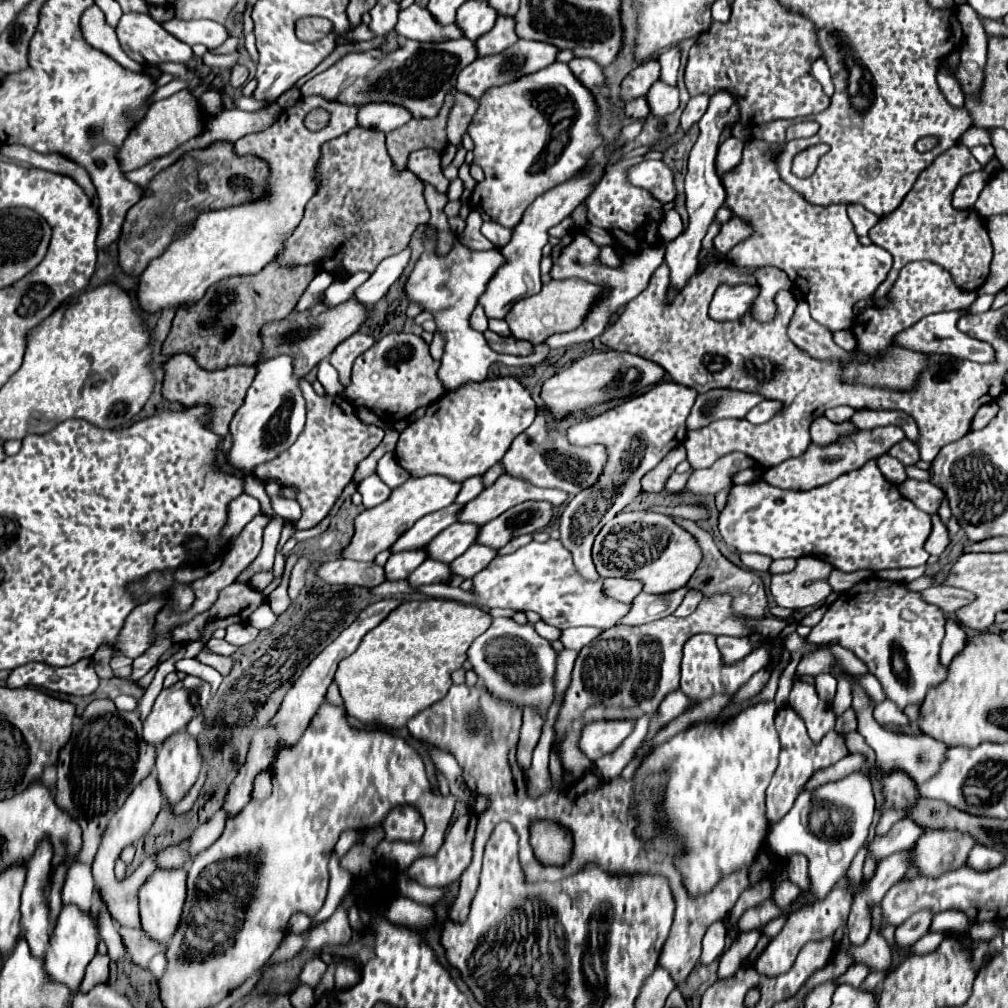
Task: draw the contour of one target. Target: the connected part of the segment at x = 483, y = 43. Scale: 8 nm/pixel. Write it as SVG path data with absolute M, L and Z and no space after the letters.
M497 17L495 27L485 33L483 37L477 39L475 47L479 57L487 57L487 55L499 55L505 49L509 49L511 45L515 45L515 41L519 39L515 35L515 25L513 25L513 17Z

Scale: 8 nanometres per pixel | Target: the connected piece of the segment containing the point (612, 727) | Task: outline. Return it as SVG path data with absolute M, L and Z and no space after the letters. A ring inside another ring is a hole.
M601 719L587 723L587 727L583 727L581 731L579 741L583 755L589 757L591 761L597 761L603 755L611 753L631 733L633 723L635 721L629 719Z

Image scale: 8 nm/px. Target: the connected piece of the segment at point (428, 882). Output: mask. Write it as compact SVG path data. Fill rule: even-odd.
M461 815L457 817L447 835L445 835L445 843L439 847L439 851L435 855L423 855L423 857L417 857L409 869L407 869L407 875L417 881L419 885L423 887L445 887L453 881L457 881L461 877L461 873L465 871L465 867L469 865L471 861L471 843L473 843L473 835L475 835L475 815Z

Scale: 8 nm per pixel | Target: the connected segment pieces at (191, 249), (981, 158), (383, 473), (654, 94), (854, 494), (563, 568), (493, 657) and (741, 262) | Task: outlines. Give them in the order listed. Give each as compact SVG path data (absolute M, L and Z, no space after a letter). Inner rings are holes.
M301 97L291 109L285 109L279 115L279 119L273 123L273 127L269 127L267 131L259 131L259 133L245 135L243 139L239 139L235 143L235 149L239 155L251 153L251 155L257 155L269 163L269 169L271 169L269 195L259 203L251 203L249 207L231 207L231 209L223 209L223 211L201 213L195 219L195 223L191 225L191 229L185 235L181 235L179 239L175 239L171 243L171 247L161 257L153 259L151 265L141 275L139 289L137 289L139 307L147 313L159 313L163 309L177 311L179 307L191 307L191 303L197 303L199 299L205 297L205 293L211 285L215 285L223 279L229 279L229 277L255 275L259 269L263 269L277 255L277 251L283 243L283 237L291 235L295 225L299 225L299 219L303 217L303 209L305 209L307 201L311 199L311 195L315 193L313 171L315 171L315 163L319 159L321 145L333 137L347 133L355 125L357 125L357 107L347 107L343 103L335 103L335 101L327 101L327 99L319 99L319 97ZM311 109L329 111L329 123L321 131L309 131L303 123L305 115Z
M979 145L979 147L973 147L971 153L975 155L975 159L977 159L981 165L985 165L985 163L993 157L993 147L991 147L991 145Z
M385 453L379 463L377 463L377 475L383 483L387 483L387 487L395 489L399 485L403 485L409 477L407 473L395 463L395 455L393 453Z
M655 81L647 91L647 103L649 103L651 115L655 117L671 115L679 107L679 91L677 87L671 87L663 81Z
M875 461L865 463L861 469L845 473L835 481L809 489L809 491L787 491L766 483L763 479L755 483L735 485L727 497L723 511L719 513L719 531L725 543L733 545L741 553L763 553L773 559L781 557L817 557L831 563L835 569L851 573L859 569L881 571L925 565L929 553L923 549L925 539L931 531L931 517L923 515L915 503L903 499L893 483L889 483Z
M549 539L545 543L531 541L519 547L511 555L495 557L483 571L473 577L473 589L463 591L459 587L427 585L419 587L417 593L441 599L453 599L467 605L479 607L509 607L513 611L535 611L547 625L557 629L569 629L577 625L589 625L597 629L611 629L629 611L629 605L619 603L603 593L601 579L583 579L571 561L571 553L561 545L561 541Z
M511 617L493 619L491 627L469 647L467 659L495 699L513 703L515 707L531 707L537 713L547 715L555 701L557 651L547 639L537 635L531 623L521 625Z
M747 141L745 149L743 149L743 159L741 163L729 171L723 177L723 185L727 191L727 201L725 207L739 219L743 219L745 223L751 223L753 233L737 243L729 253L727 259L731 263L735 263L737 267L761 267L761 265L773 265L781 271L787 273L787 277L791 279L793 287L801 291L803 299L809 303L811 307L811 317L825 325L831 331L839 331L839 329L847 329L853 325L853 305L861 299L871 299L873 293L877 291L877 287L887 279L887 273L893 265L891 255L883 249L883 247L863 247L859 243L859 237L853 229L853 223L847 215L847 205L829 205L829 207L817 207L807 203L799 193L795 193L793 189L789 189L779 173L777 167L773 163L773 155L769 155L771 147L767 143L753 143Z

